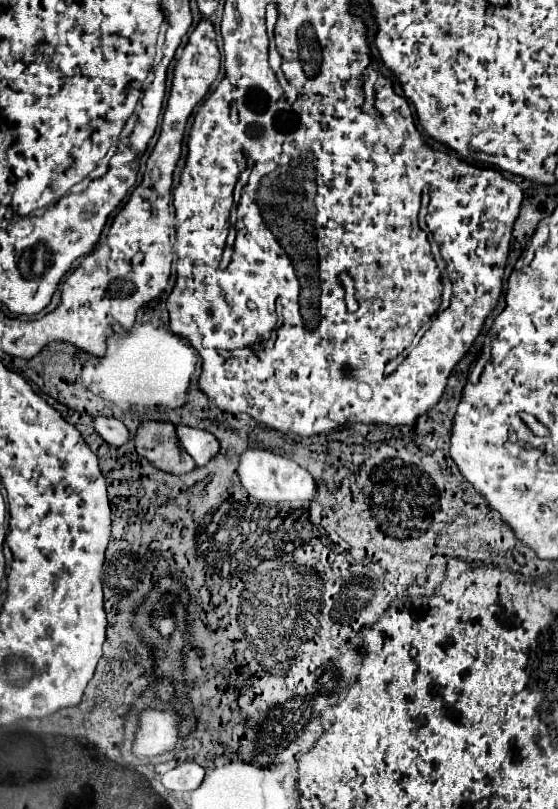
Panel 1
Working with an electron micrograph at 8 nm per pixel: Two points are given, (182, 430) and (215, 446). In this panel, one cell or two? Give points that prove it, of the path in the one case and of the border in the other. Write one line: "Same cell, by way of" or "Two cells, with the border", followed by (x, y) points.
Same cell, by way of (201, 444)

